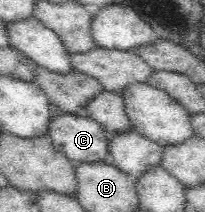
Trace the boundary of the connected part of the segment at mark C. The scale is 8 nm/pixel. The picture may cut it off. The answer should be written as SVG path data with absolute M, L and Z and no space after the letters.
M51 111L45 134L51 138L55 150L62 152L74 164L108 160L106 154L107 138L101 125L91 118L77 112Z

